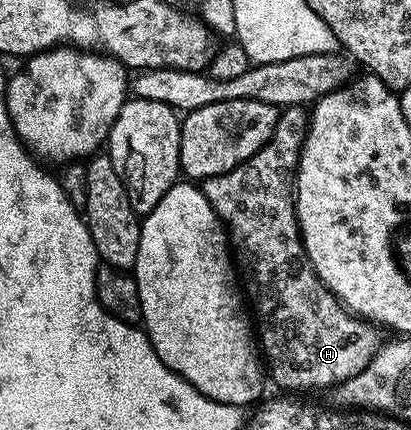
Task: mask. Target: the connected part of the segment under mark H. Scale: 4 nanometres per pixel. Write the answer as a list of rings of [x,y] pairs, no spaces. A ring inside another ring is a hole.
[[[305,106],[281,108],[272,137],[248,162],[223,175],[201,180],[200,183],[204,197],[208,197],[212,209],[228,232],[232,255],[236,260],[245,294],[254,298],[252,311],[256,316],[260,351],[264,356],[269,378],[271,375],[280,386],[287,387],[290,390],[287,392],[290,393],[310,391],[313,387],[333,389],[339,383],[356,377],[356,373],[360,373],[372,361],[372,357],[376,357],[378,348],[384,342],[383,332],[375,324],[359,319],[338,302],[338,298],[322,284],[320,277],[312,270],[306,256],[302,234],[298,231],[298,218],[294,212],[292,184],[309,123],[310,116]]]

